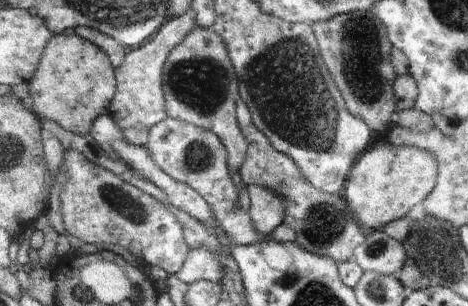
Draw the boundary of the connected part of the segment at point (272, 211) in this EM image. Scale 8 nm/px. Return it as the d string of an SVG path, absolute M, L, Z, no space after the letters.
M248 185L250 196L250 218L254 220L259 234L269 238L275 227L284 222L285 200L277 194L267 190L265 186Z

